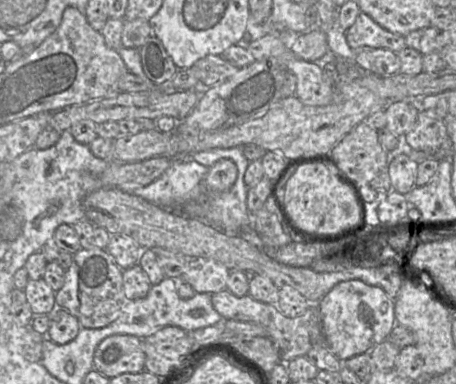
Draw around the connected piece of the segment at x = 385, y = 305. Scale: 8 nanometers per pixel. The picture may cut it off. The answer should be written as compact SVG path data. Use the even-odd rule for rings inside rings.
M361 280L338 283L318 303L321 314L324 343L341 361L369 353L375 346L388 339L396 325L395 302L379 286Z

